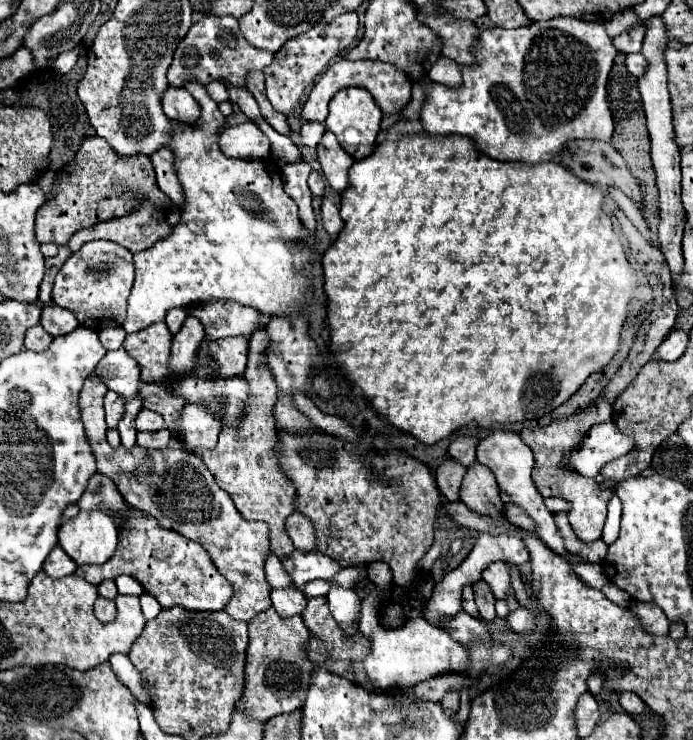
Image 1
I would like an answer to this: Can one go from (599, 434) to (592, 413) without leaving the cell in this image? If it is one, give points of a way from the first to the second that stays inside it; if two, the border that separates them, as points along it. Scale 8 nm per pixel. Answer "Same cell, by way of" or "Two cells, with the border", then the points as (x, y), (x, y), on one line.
Two cells, with the border (594, 478), (584, 477), (584, 475), (580, 475), (570, 466), (567, 466), (566, 457), (572, 451), (580, 448), (584, 437), (594, 425), (613, 420)

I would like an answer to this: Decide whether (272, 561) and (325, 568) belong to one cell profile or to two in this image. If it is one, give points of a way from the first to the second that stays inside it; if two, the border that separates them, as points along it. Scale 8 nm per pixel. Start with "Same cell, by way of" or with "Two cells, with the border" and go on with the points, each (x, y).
Two cells, with the border (282, 560), (283, 566), (286, 568), (287, 574), (290, 574), (290, 577), (294, 580), (295, 588)

